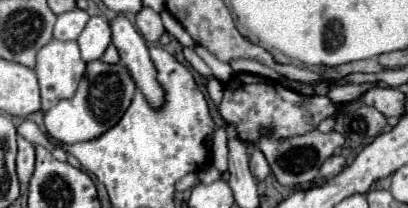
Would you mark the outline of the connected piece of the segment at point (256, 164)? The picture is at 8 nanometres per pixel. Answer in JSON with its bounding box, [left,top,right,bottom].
[250,148,270,180]

